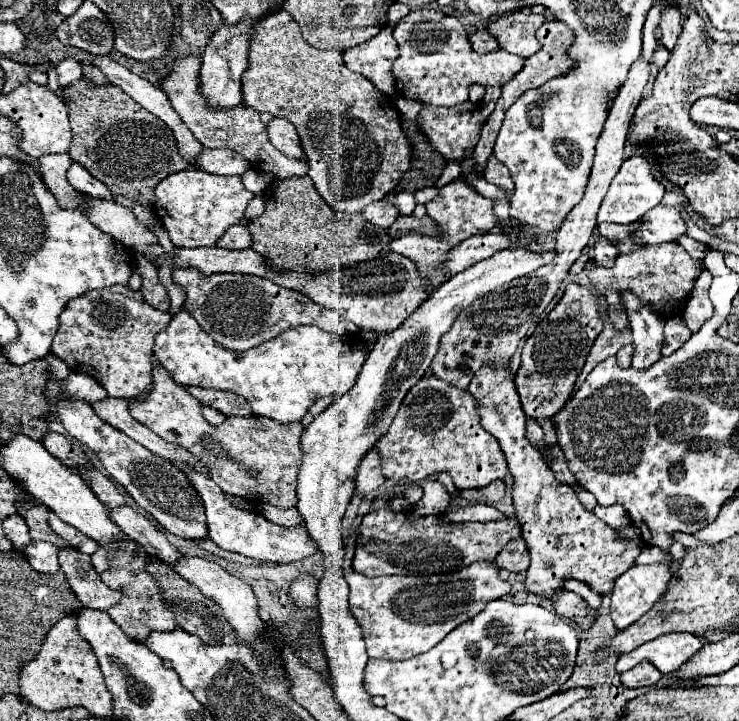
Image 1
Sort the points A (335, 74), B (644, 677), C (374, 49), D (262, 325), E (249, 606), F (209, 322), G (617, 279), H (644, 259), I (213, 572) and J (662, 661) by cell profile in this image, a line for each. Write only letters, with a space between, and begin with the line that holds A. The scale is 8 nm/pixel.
A
B
C
D F
E I
G H
J

